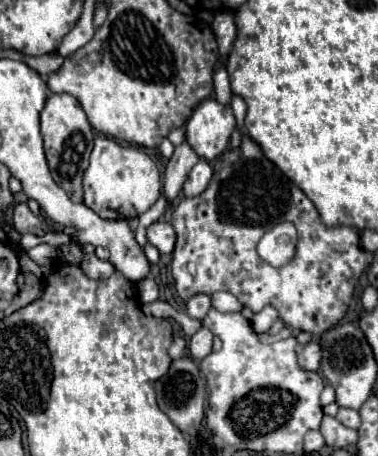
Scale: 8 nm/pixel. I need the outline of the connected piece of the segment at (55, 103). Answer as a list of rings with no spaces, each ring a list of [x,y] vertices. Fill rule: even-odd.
[[[52,94],[46,100],[40,120],[42,120],[46,160],[48,160],[54,182],[62,190],[66,190],[72,202],[82,202],[82,176],[88,168],[88,158],[94,146],[94,132],[92,132],[92,126],[88,124],[88,118],[82,106],[70,94]]]

